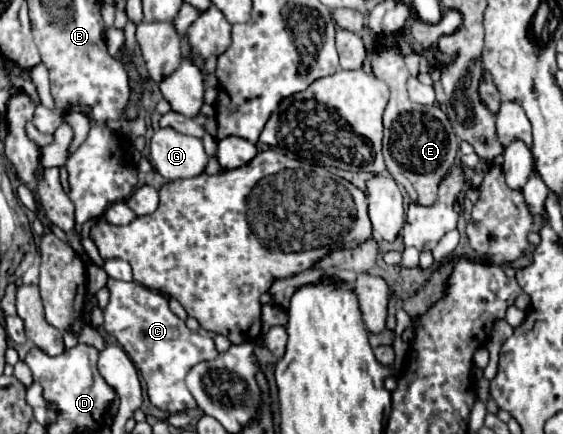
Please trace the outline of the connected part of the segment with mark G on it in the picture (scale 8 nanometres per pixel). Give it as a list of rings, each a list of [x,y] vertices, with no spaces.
[[[158,129],[150,141],[150,163],[162,177],[174,181],[202,173],[208,155],[202,139],[182,135],[174,129]]]

